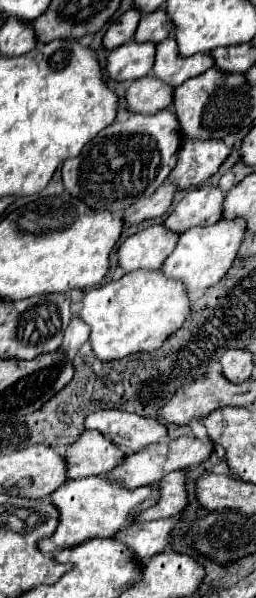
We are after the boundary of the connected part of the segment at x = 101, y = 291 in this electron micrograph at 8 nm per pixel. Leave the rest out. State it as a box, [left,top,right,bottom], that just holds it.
[81,269,191,361]

